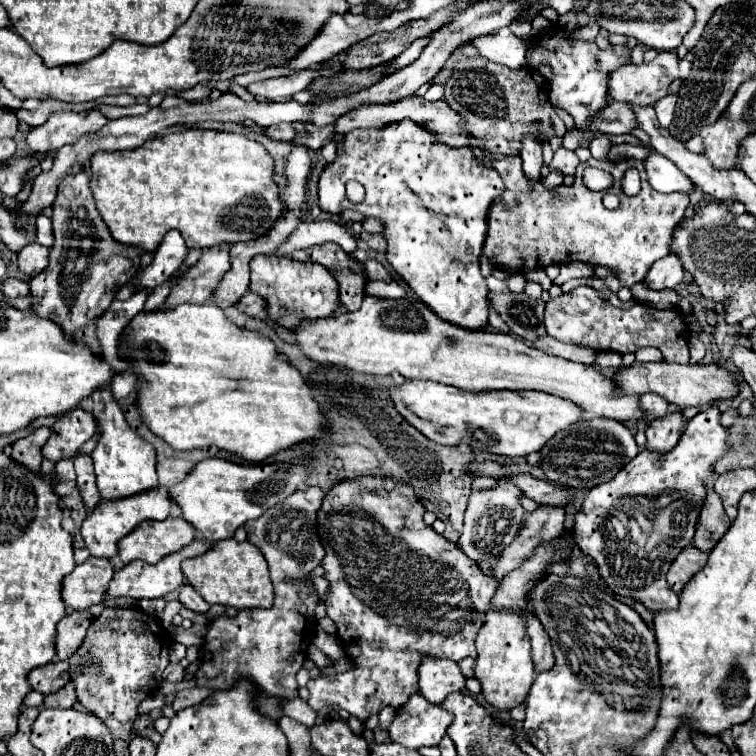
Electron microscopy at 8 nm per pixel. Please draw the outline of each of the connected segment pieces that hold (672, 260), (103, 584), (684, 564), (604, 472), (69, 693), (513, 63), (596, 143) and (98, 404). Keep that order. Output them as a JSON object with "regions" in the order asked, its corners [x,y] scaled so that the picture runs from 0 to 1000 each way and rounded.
{"regions":[[[[884,336],[876,344],[865,347],[860,360],[854,362],[854,373],[865,384],[878,384],[878,381],[894,381],[905,368],[905,352],[897,336]]],[[[116,738],[111,746],[103,746],[82,770],[85,799],[95,807],[114,807],[122,799],[138,799],[140,794],[146,794],[143,772],[146,772],[151,757],[153,757],[153,751],[146,746],[143,738]]],[[[907,722],[897,735],[894,741],[889,743],[881,765],[884,765],[884,772],[886,778],[899,786],[905,780],[905,775],[915,767],[918,759],[923,759],[937,743],[937,733],[931,733],[929,728],[918,725],[918,722]]],[[[783,553],[738,571],[738,577],[733,577],[733,582],[728,582],[714,601],[720,608],[717,622],[725,635],[746,643],[751,640],[754,646],[780,648],[786,640],[812,632],[815,624],[820,624],[844,598],[839,574],[828,561],[804,553]]],[[[87,905],[85,910],[79,910],[71,918],[58,921],[58,931],[56,937],[95,937],[101,931],[101,915],[98,915],[98,905]]],[[[661,37],[653,45],[640,45],[627,53],[630,66],[651,82],[667,85],[677,93],[698,87],[693,79],[693,58],[672,37]]],[[[796,177],[796,180],[791,180],[791,183],[786,183],[786,185],[780,188],[780,201],[783,201],[786,209],[794,212],[794,209],[802,206],[802,201],[807,198],[807,193],[810,193],[810,188],[807,188],[804,177]]],[[[140,508],[135,513],[127,513],[122,519],[124,529],[124,553],[130,558],[130,585],[127,593],[122,595],[122,608],[124,608],[124,624],[127,624],[127,638],[130,648],[138,661],[156,661],[167,659],[175,653],[185,653],[190,648],[198,648],[209,643],[209,630],[206,630],[206,598],[204,590],[188,582],[164,556],[161,540],[153,532],[148,521],[148,511]]]]}

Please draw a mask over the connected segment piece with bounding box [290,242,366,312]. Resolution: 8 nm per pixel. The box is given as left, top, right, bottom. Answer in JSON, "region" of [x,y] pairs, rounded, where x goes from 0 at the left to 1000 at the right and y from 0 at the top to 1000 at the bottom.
{"region":[[[429,320],[421,325],[392,331],[384,336],[384,341],[413,344],[434,354],[442,370],[447,373],[450,399],[458,405],[458,410],[468,413],[476,407],[484,381],[484,368],[479,365],[479,349],[471,347],[466,339],[460,339],[452,331],[452,325],[447,325],[444,320]]]}

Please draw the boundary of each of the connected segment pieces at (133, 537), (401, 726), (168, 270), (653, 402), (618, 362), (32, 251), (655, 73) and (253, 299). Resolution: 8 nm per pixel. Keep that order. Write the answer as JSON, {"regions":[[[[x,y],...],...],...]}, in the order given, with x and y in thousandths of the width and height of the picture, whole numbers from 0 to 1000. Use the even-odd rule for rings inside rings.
{"regions":[[[[222,683],[220,688],[190,688],[156,717],[156,735],[164,746],[175,741],[190,741],[206,746],[214,735],[222,735],[259,712],[257,696],[243,685]]],[[[556,915],[545,918],[540,929],[526,937],[513,968],[516,976],[534,989],[553,992],[558,987],[579,987],[598,958],[598,944],[577,931],[569,931]]],[[[225,304],[209,325],[198,354],[188,357],[188,376],[193,376],[196,384],[217,376],[243,349],[249,333],[251,331],[241,310],[235,304]]],[[[860,521],[860,524],[849,524],[849,529],[847,529],[847,540],[852,542],[852,548],[854,548],[857,556],[868,556],[870,550],[878,550],[878,548],[884,545],[884,534],[881,534],[881,529],[876,529],[873,524],[865,524],[865,521]]],[[[791,466],[788,481],[807,484],[807,487],[820,487],[823,484],[823,468],[817,468],[817,466]]],[[[42,320],[24,333],[24,357],[32,365],[45,368],[50,365],[50,360],[61,354],[61,344],[63,344],[63,328],[53,325],[50,320]]],[[[873,67],[865,82],[839,87],[825,85],[807,98],[807,127],[817,135],[862,138],[881,127],[884,111],[897,103],[897,77],[892,69]]],[[[325,386],[323,392],[320,392],[320,397],[315,399],[315,410],[317,413],[323,413],[323,415],[328,415],[328,418],[347,418],[349,413],[352,413],[352,402],[349,402],[352,397],[347,394],[347,392],[339,392],[336,386]]]]}

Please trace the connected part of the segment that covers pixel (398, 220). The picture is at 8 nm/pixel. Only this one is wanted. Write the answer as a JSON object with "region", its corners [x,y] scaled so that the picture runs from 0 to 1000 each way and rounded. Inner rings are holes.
{"region":[[[532,159],[532,161],[519,161],[519,164],[511,164],[505,169],[476,169],[476,172],[468,172],[468,175],[460,175],[455,180],[452,188],[444,190],[444,209],[442,214],[437,214],[429,225],[426,225],[426,233],[421,238],[421,265],[423,265],[423,275],[434,283],[450,283],[452,278],[458,275],[466,275],[466,278],[474,278],[479,280],[484,288],[500,288],[508,294],[508,304],[505,304],[505,312],[511,315],[513,320],[513,328],[511,328],[511,344],[513,349],[519,352],[519,357],[545,381],[545,386],[556,394],[556,397],[563,397],[563,402],[569,402],[569,407],[574,407],[574,413],[579,413],[579,418],[587,418],[590,423],[598,423],[601,429],[611,429],[614,434],[640,434],[646,429],[646,378],[643,378],[643,368],[635,362],[635,336],[640,331],[640,320],[643,320],[643,310],[646,310],[646,283],[648,283],[648,275],[651,270],[667,257],[667,238],[659,233],[656,225],[646,225],[640,222],[630,209],[627,209],[627,201],[622,193],[611,193],[611,196],[595,196],[593,190],[585,190],[577,185],[579,177],[569,175],[563,167],[558,164],[550,164],[545,159]],[[460,238],[471,238],[476,241],[481,249],[484,249],[484,262],[476,272],[468,272],[463,265],[458,265],[458,257],[455,257],[455,243]],[[569,254],[577,254],[577,257],[593,257],[593,259],[577,259],[577,275],[571,278],[569,275]]]}

